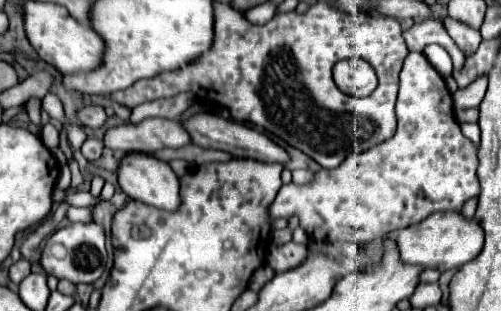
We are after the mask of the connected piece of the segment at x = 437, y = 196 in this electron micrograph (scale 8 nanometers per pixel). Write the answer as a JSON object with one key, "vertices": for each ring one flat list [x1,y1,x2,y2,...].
{"vertices":[[408,53,400,71,400,93,396,101,396,133,384,143,350,155,336,169,320,169,314,173,310,183,282,185,274,203,270,205,270,217,292,217,298,215,302,229,312,239,328,239,334,245,344,241,348,243,366,243,378,239,390,231,404,229,414,225,428,215,444,209,458,211,464,205,464,199,470,199,480,193,476,169,478,169,478,147,466,139,460,131,460,125,454,119,452,95,446,91,442,75,428,63,422,53]]}

